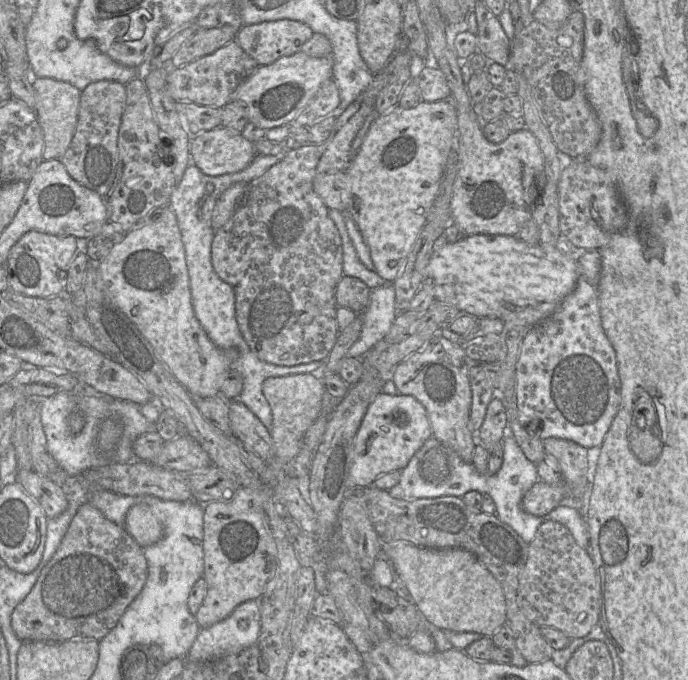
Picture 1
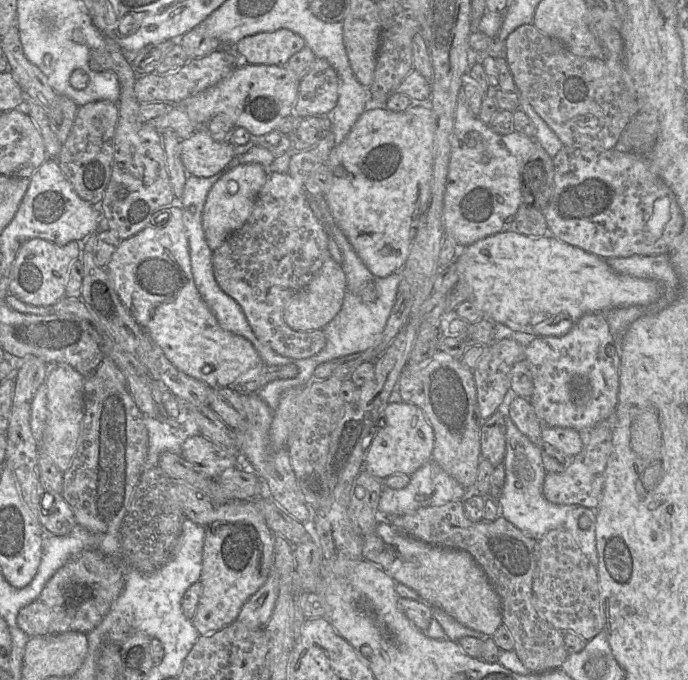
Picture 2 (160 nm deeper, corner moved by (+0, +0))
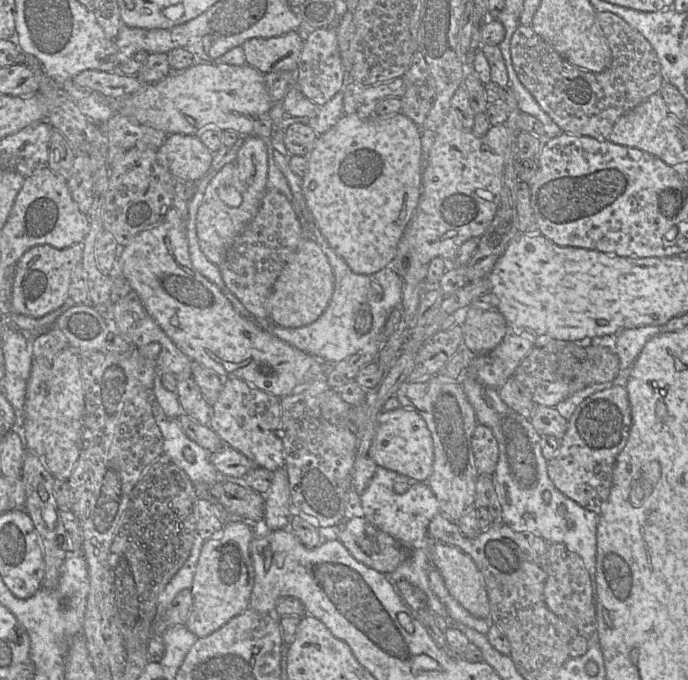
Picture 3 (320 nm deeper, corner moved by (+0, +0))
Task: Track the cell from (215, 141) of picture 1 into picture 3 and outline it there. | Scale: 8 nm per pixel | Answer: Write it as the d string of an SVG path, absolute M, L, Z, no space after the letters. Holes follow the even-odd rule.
M171 134L157 150L157 161L172 176L185 183L195 183L203 178L212 167L214 153L200 140L198 135Z

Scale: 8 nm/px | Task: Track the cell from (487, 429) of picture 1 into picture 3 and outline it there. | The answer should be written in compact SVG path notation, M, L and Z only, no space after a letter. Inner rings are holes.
M477 424L472 436L472 447L479 474L493 477L498 463L499 448L489 427Z

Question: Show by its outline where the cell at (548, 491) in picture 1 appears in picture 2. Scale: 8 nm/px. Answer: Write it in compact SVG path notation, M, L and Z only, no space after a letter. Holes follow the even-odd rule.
M616 414L600 421L595 426L578 431L583 442L581 451L567 468L558 473L546 472L542 486L545 499L558 505L581 505L596 509L601 499L605 480L605 470L612 450L612 438L616 424Z

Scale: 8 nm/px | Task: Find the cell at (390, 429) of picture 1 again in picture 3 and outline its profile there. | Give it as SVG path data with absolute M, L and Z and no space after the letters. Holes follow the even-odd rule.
M399 407L392 411L383 410L378 417L373 457L378 467L407 476L417 482L427 482L433 468L434 445L425 421L411 409Z

